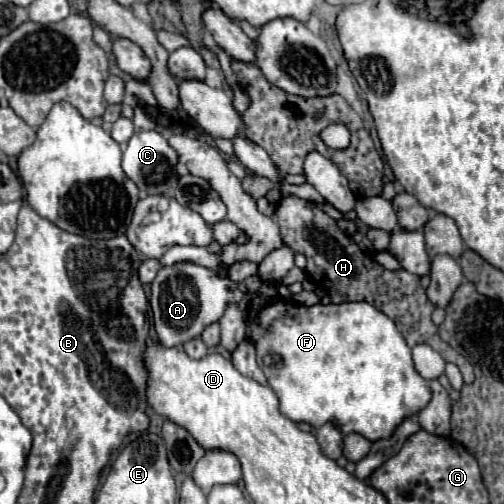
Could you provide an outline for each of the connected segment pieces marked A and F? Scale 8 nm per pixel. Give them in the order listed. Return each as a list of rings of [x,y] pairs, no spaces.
[[[179,262],[173,266],[163,266],[155,280],[151,282],[151,308],[155,318],[155,332],[163,346],[181,346],[183,342],[201,336],[203,328],[217,322],[223,316],[227,304],[239,304],[243,292],[229,278],[221,280],[217,274],[205,266],[193,262]]]
[[[279,302],[279,304],[269,304],[265,308],[261,308],[257,312],[257,316],[253,318],[253,322],[249,324],[249,338],[255,342],[255,348],[257,348],[257,362],[259,366],[263,368],[265,376],[267,376],[267,382],[269,386],[275,390],[277,398],[279,398],[279,410],[291,418],[293,422],[307,422],[315,428],[321,428],[323,424],[331,422],[335,424],[343,434],[351,434],[351,432],[357,432],[361,436],[365,436],[367,440],[375,442],[375,440],[381,440],[381,438],[387,438],[391,436],[391,432],[405,420],[405,418],[411,418],[411,416],[417,416],[429,402],[431,402],[431,388],[427,384],[425,378],[419,376],[419,372],[413,368],[413,358],[411,358],[411,348],[407,346],[407,342],[403,340],[401,332],[397,330],[395,322],[391,318],[387,318],[381,310],[377,310],[375,306],[367,304],[367,302],[345,302],[345,304],[317,304],[317,306],[299,306],[299,304],[291,304],[287,302]]]

